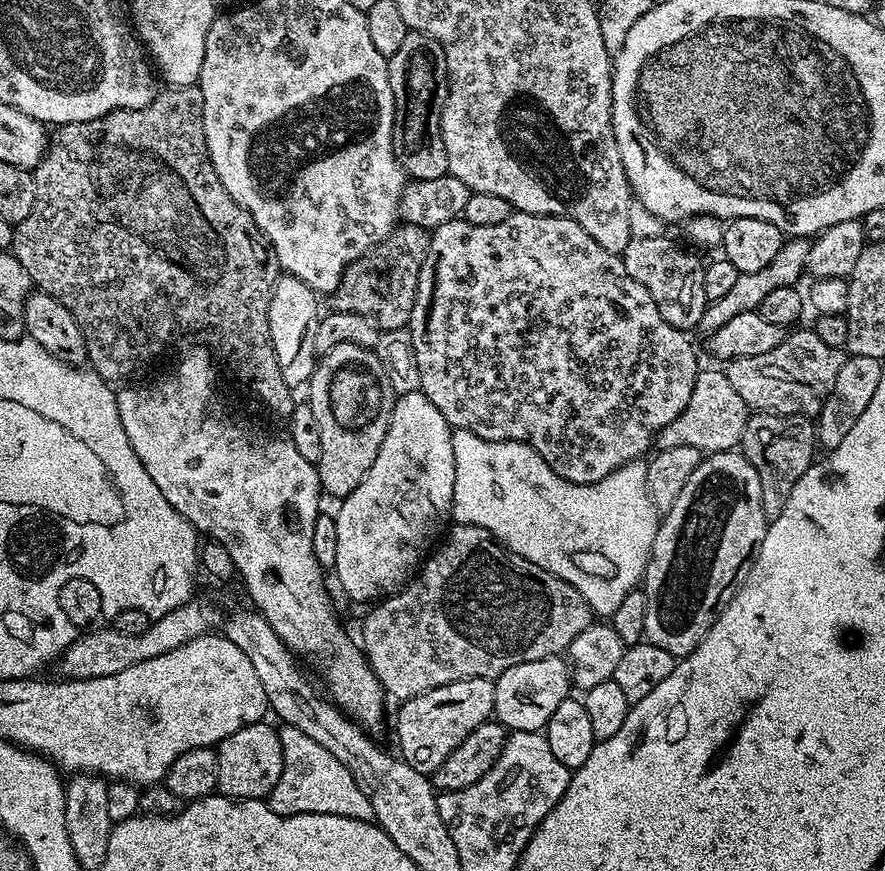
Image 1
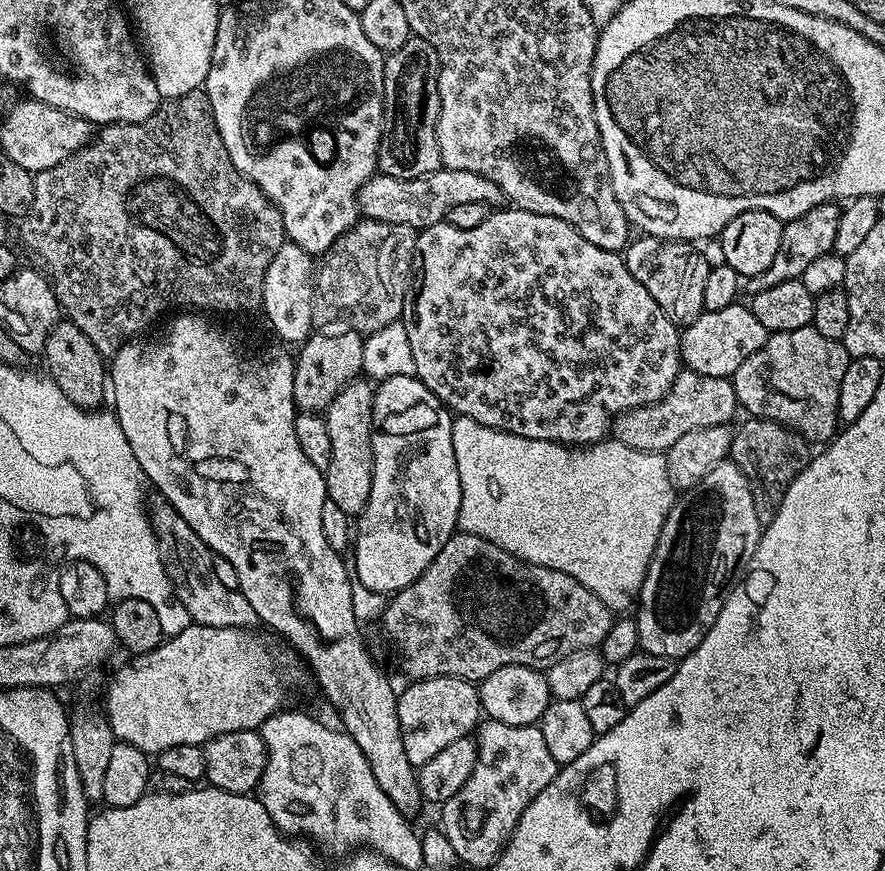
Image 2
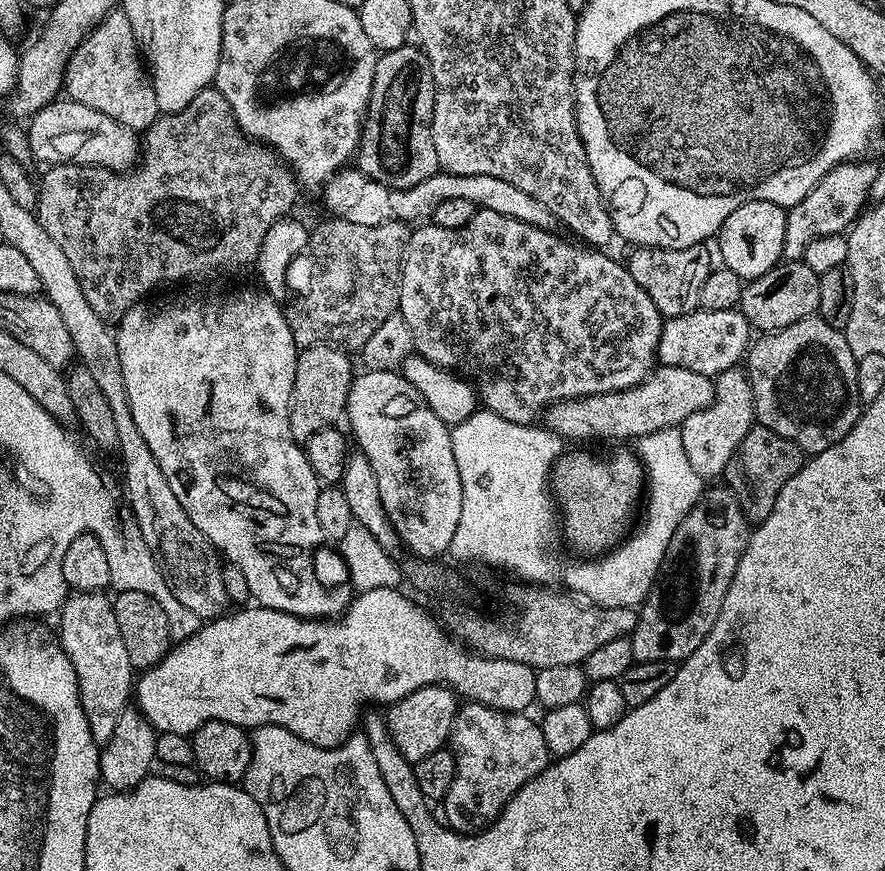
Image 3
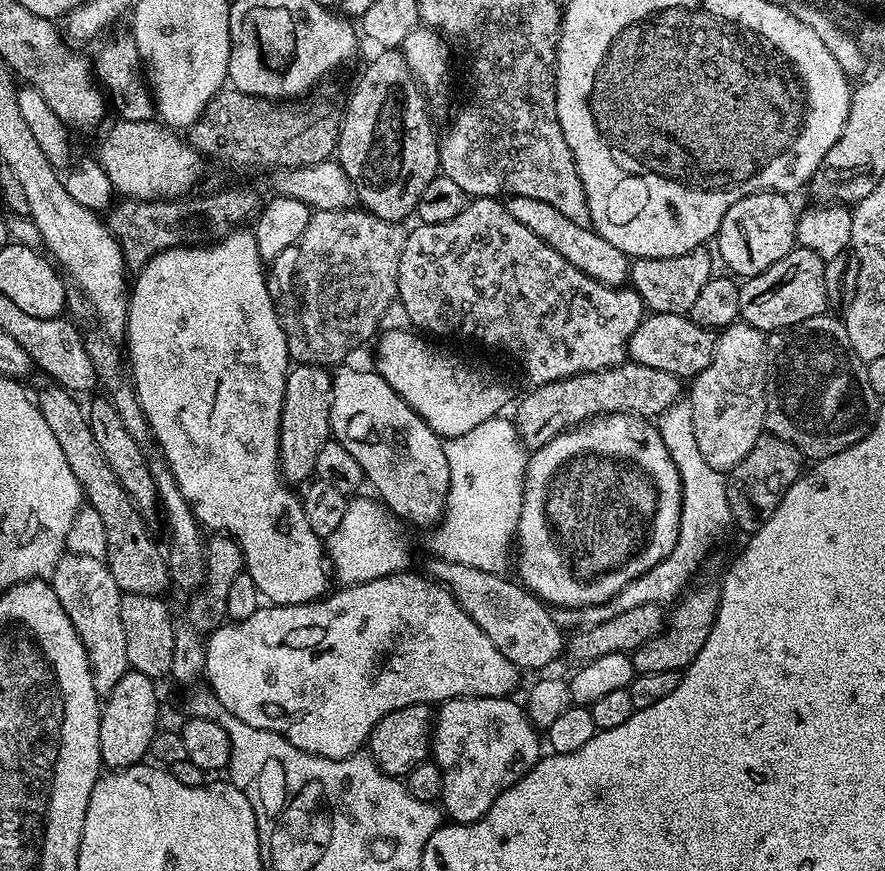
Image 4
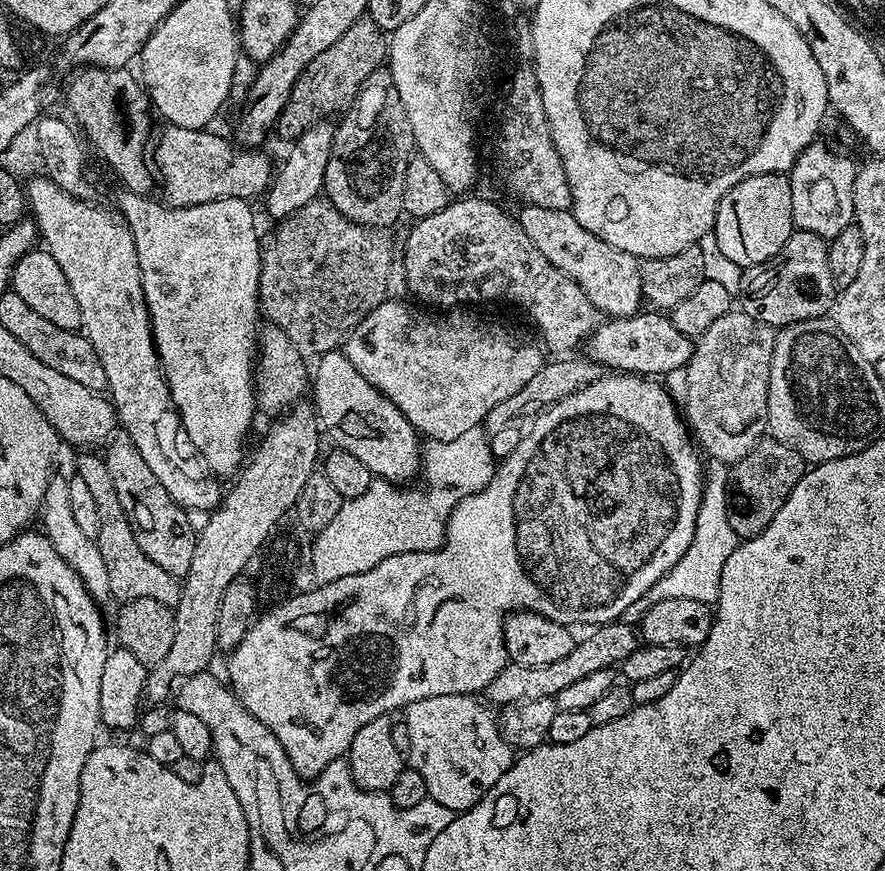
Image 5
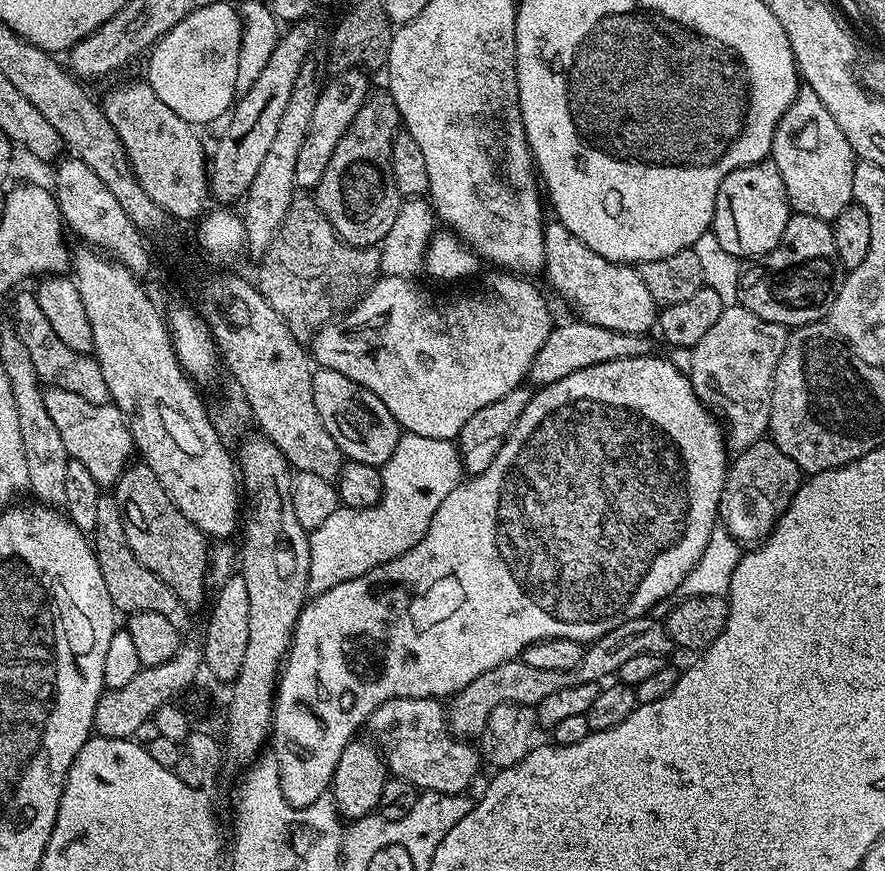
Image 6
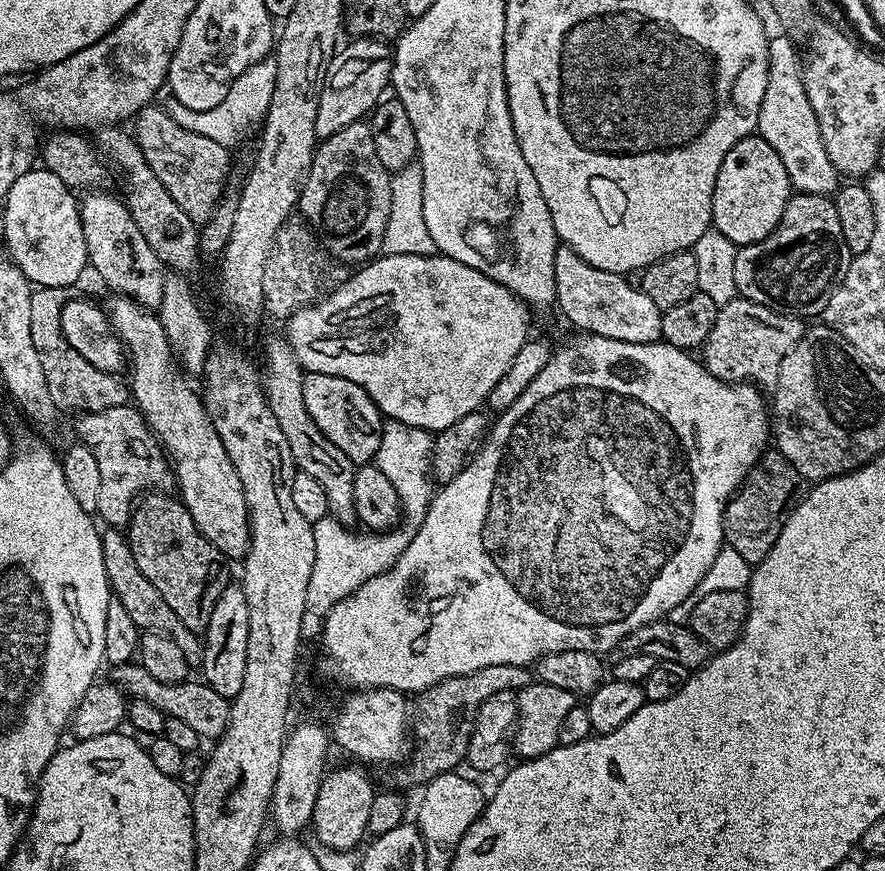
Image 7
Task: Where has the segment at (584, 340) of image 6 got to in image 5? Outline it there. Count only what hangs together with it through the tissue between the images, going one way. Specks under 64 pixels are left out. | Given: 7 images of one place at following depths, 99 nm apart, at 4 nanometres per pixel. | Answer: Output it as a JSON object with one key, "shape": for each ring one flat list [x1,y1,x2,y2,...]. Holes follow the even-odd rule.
{"shape":[[644,310,634,316,608,318,603,322,595,325,586,341,587,359,600,365,601,369,661,378,667,372,679,373,687,368,694,347,693,337,687,336,667,315,656,310]]}

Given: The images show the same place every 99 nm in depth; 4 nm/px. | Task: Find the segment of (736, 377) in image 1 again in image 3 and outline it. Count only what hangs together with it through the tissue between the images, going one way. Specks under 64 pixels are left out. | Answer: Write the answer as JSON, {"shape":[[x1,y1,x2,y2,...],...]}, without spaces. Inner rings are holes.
{"shape":[[818,314,807,316,777,332,766,332,755,337,746,353,746,371,754,394,756,420,761,429,784,440,794,442,802,453,815,454,842,442,858,422,862,401,858,394,857,357,850,350,841,329,830,326]]}

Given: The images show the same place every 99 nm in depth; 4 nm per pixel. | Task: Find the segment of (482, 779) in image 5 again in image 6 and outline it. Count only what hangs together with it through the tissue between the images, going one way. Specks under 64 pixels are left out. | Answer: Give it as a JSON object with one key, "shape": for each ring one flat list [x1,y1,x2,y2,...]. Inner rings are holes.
{"shape":[[394,698,390,702,382,702,366,723,367,731,372,731,371,739,382,749,384,763,389,773,398,779,404,779,420,792,441,792,451,796,467,793,472,779,482,769,482,757,469,741,457,738,448,729,446,708,436,698]]}

